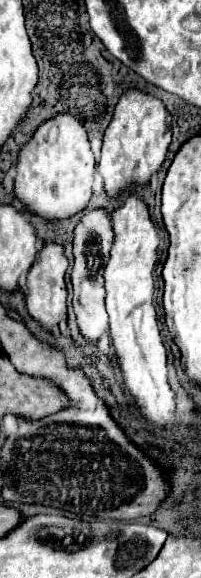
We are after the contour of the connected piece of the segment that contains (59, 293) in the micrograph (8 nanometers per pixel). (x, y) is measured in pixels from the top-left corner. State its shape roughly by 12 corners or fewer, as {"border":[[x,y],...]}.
{"border":[[45,243],[27,273],[27,309],[55,331],[67,313],[61,245]]}

